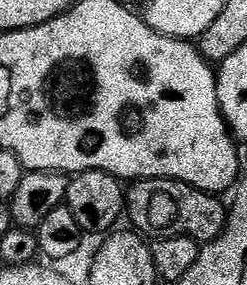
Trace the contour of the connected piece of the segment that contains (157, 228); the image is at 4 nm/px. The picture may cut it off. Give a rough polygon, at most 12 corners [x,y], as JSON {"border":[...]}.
{"border":[[137,180],[130,227],[200,245],[225,230],[218,195],[180,180]]}

